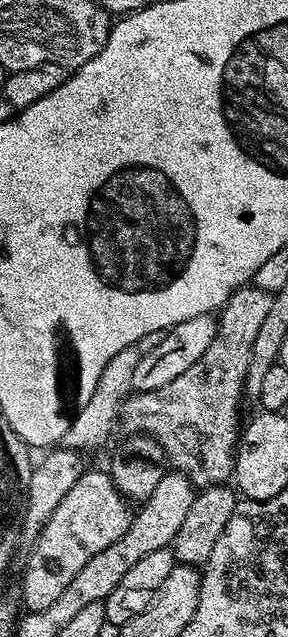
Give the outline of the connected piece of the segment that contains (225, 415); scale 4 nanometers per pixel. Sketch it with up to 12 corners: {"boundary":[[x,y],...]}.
{"boundary":[[241,286],[182,376],[133,392],[147,434],[197,488],[234,474],[240,398],[272,295]]}

